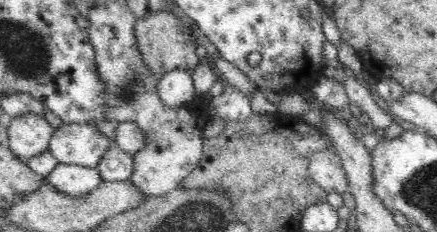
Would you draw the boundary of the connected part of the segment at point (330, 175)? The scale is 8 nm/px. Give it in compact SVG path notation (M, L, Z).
M320 149L310 157L308 167L312 180L326 192L343 195L348 191L348 179L341 158L334 149Z

